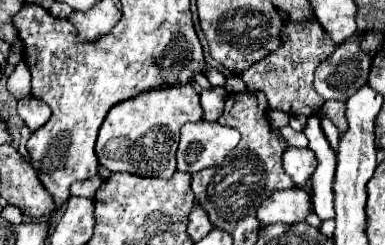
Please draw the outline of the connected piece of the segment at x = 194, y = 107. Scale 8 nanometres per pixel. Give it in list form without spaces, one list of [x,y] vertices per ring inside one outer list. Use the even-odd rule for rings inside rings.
[[[168,86],[168,90],[150,90],[150,94],[140,94],[140,98],[120,102],[120,106],[114,106],[108,112],[108,118],[98,132],[98,162],[110,172],[168,178],[176,172],[180,128],[186,122],[202,120],[202,116],[204,110],[200,106],[200,96],[192,86]]]

